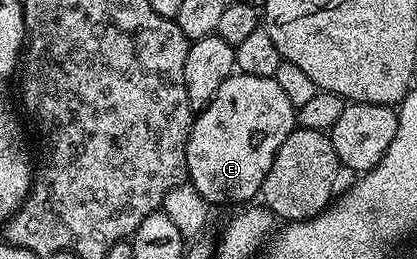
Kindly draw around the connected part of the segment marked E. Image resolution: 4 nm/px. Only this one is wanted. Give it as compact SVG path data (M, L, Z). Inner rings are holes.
M235 74L224 82L224 86L220 86L220 90L216 90L216 94L210 99L209 104L201 109L195 115L194 124L190 128L190 137L188 138L188 146L186 147L186 175L189 183L194 185L195 190L204 197L211 206L218 206L218 204L238 204L243 202L250 202L250 200L259 195L262 191L262 183L268 174L268 170L272 168L272 158L276 158L276 150L280 150L280 146L284 142L284 138L289 132L294 131L296 127L296 110L292 106L292 102L288 102L288 98L284 95L284 90L280 90L280 82L276 82L273 76L268 78L256 78L255 76L243 76Z

